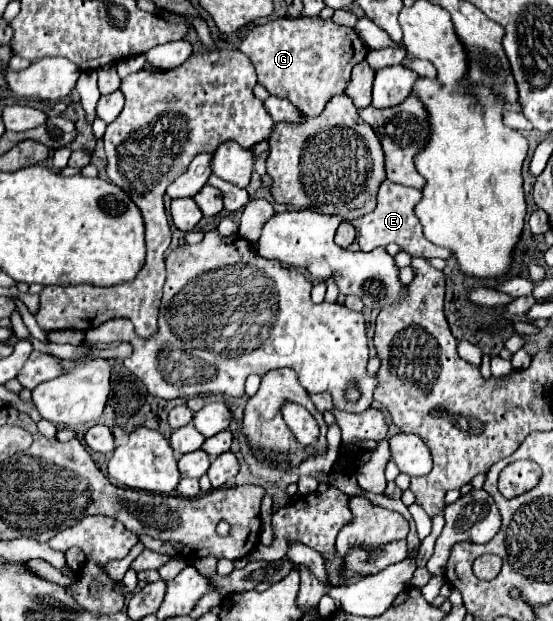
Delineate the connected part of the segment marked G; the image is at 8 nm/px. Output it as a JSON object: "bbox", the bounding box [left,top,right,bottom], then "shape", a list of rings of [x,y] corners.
{"bbox":[238,18,368,116],"shape":[[[278,18],[254,26],[238,46],[256,68],[258,82],[274,96],[290,100],[304,116],[322,114],[328,100],[342,94],[350,82],[352,66],[362,62],[368,48],[354,28],[320,18]]]}

